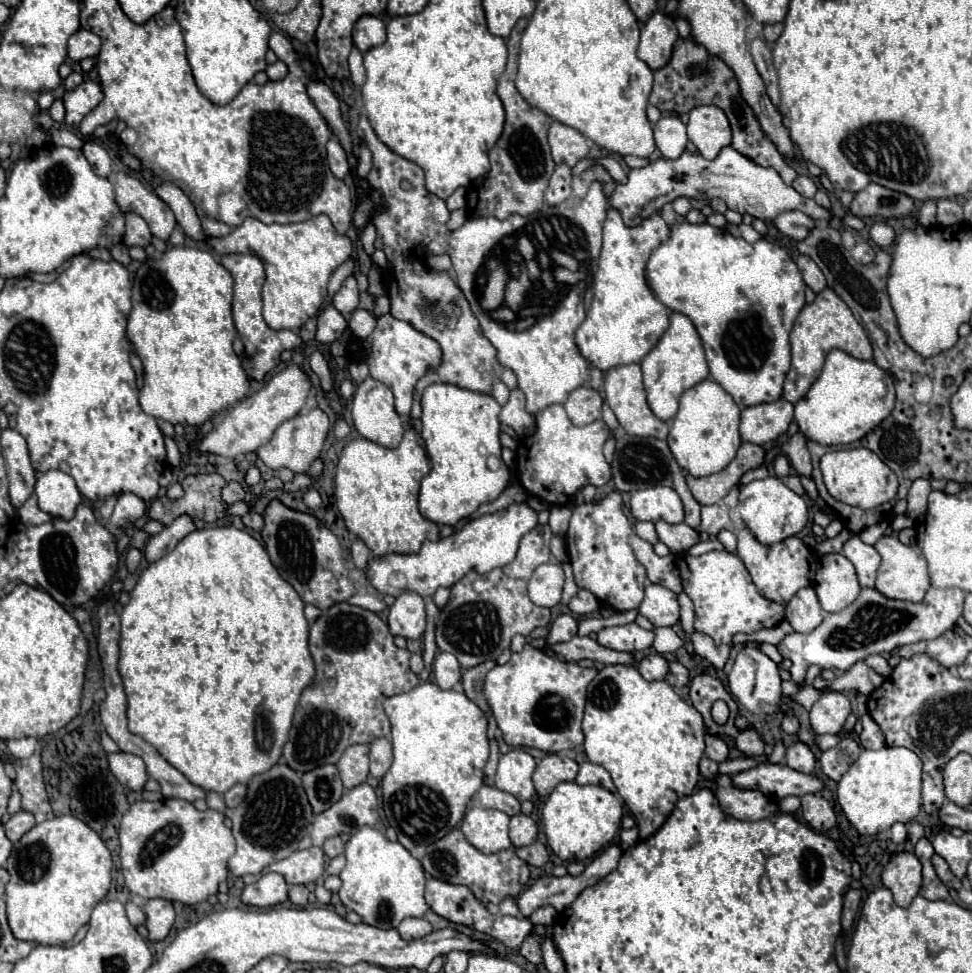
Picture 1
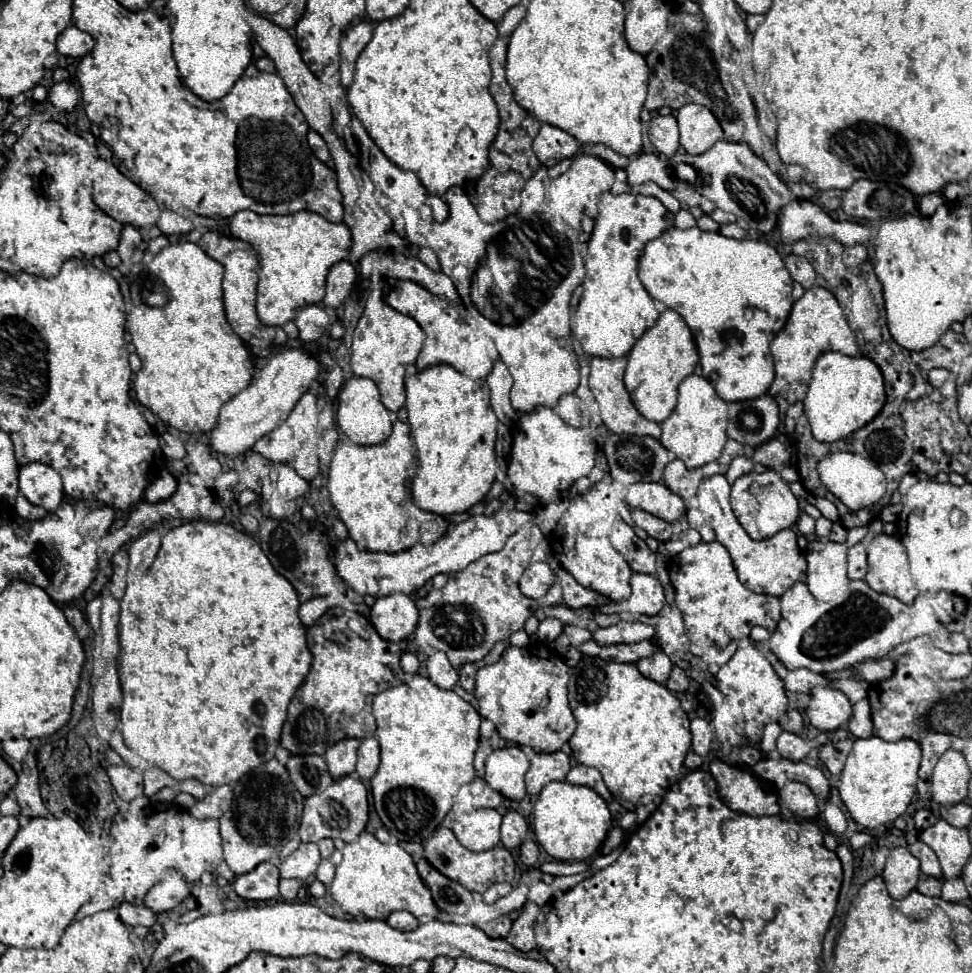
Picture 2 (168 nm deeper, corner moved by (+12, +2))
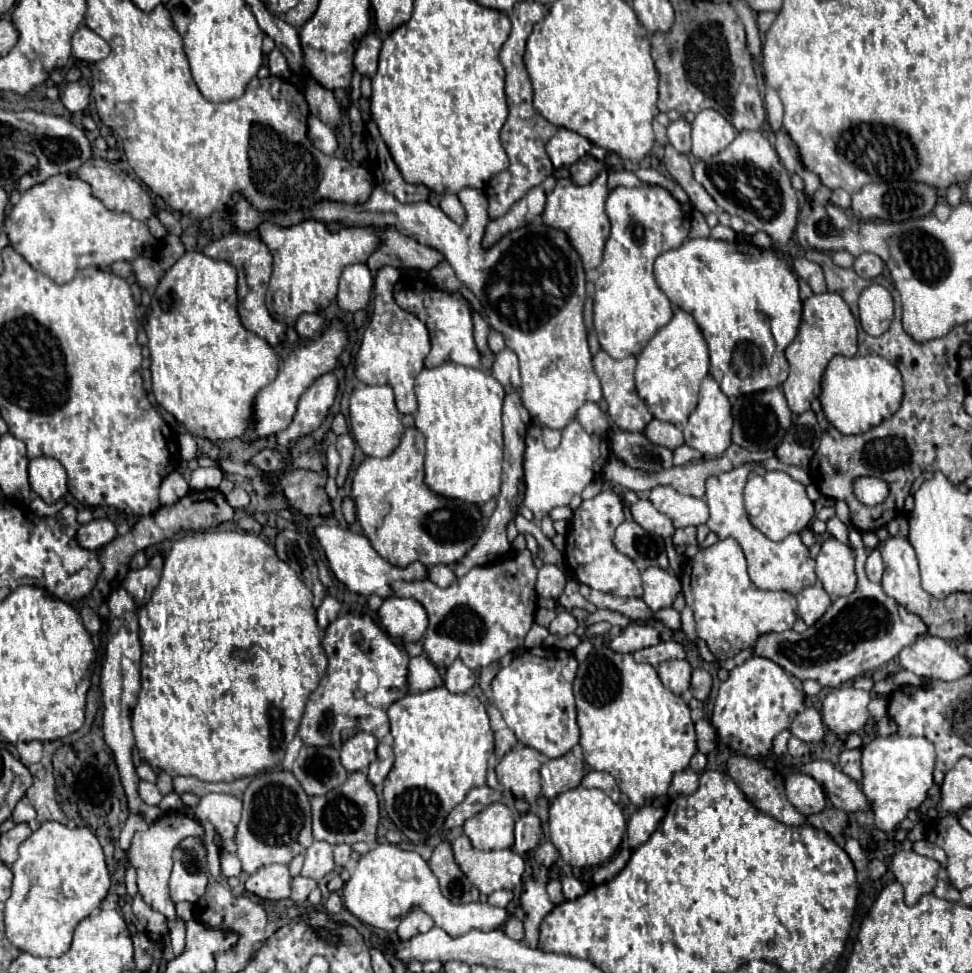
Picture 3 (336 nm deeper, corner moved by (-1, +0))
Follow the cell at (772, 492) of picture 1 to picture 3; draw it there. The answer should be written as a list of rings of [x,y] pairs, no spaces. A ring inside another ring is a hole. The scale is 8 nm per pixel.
[[[766,471],[762,477],[750,477],[744,489],[744,507],[750,515],[750,523],[772,541],[782,541],[790,533],[804,531],[815,514],[814,503],[808,499],[804,485],[784,471]]]

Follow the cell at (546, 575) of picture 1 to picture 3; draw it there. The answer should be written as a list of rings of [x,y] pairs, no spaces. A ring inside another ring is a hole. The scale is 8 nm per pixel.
[[[542,565],[538,571],[538,583],[536,591],[540,597],[552,597],[558,599],[566,585],[566,573],[556,565]]]

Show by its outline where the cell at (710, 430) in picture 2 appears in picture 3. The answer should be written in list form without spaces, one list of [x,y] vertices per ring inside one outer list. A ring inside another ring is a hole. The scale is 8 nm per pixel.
[[[708,375],[702,385],[700,385],[700,397],[698,397],[698,407],[690,415],[688,423],[682,427],[684,433],[684,443],[696,451],[702,453],[706,461],[722,457],[722,453],[732,445],[732,427],[734,427],[734,417],[732,417],[732,405],[728,397],[720,391],[718,383]]]

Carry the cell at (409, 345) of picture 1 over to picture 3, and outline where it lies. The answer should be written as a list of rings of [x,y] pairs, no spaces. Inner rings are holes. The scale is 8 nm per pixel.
[[[384,265],[376,275],[376,297],[374,297],[374,315],[370,319],[368,329],[364,331],[362,345],[356,357],[356,377],[366,385],[390,385],[394,389],[396,407],[404,413],[416,413],[416,395],[414,395],[414,379],[424,367],[424,359],[430,351],[430,335],[426,325],[412,313],[404,311],[394,301],[394,283],[398,281],[400,271]]]

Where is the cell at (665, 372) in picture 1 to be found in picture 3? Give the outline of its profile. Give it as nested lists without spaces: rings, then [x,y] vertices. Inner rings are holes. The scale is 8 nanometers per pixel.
[[[676,309],[668,325],[664,325],[638,355],[636,391],[646,403],[654,419],[684,425],[698,401],[698,387],[708,375],[710,355],[700,327],[690,313]]]

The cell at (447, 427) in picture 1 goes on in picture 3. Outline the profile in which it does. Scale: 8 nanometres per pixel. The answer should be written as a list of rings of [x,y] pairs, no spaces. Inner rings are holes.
[[[444,363],[416,377],[416,429],[426,437],[426,485],[448,499],[484,505],[500,495],[504,389],[480,369]]]

